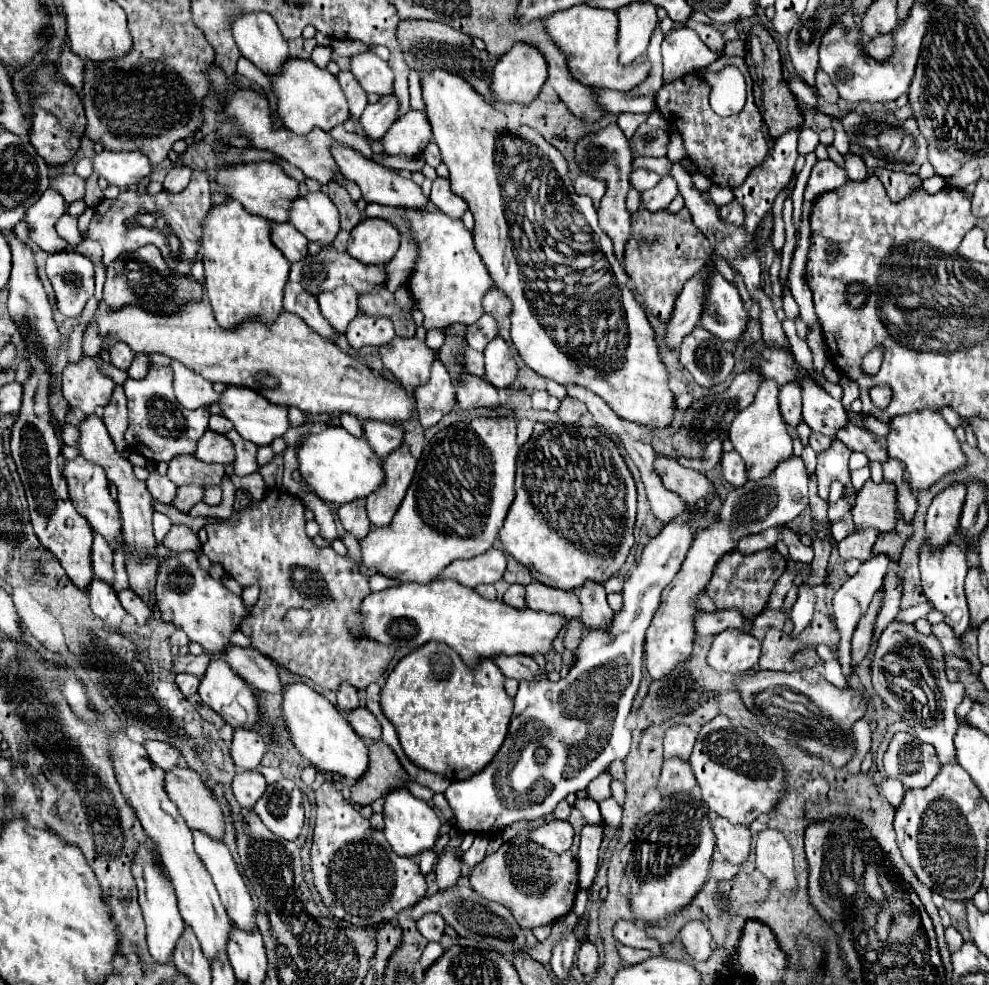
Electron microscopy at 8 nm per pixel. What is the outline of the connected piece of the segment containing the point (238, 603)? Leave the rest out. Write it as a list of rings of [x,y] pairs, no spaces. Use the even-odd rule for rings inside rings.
[[[190,550],[162,560],[156,582],[156,606],[166,622],[182,628],[188,638],[198,642],[206,652],[220,652],[228,646],[230,634],[238,630],[242,618],[246,616],[242,598],[234,596],[220,580],[214,580],[208,572],[204,572],[196,562],[196,554]]]

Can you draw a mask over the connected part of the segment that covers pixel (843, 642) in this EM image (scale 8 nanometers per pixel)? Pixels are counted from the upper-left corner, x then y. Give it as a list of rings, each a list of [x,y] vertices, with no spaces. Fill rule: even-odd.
[[[876,556],[876,558],[870,558],[866,560],[858,574],[854,574],[852,578],[848,578],[840,588],[838,592],[834,594],[832,598],[832,618],[834,618],[834,624],[836,624],[836,630],[840,632],[840,644],[836,648],[836,656],[838,656],[838,662],[842,664],[842,672],[848,676],[850,674],[850,640],[852,640],[852,634],[856,630],[856,624],[860,622],[860,618],[866,614],[872,598],[880,592],[882,588],[882,578],[886,576],[888,572],[888,566],[890,566],[890,560],[886,556]]]

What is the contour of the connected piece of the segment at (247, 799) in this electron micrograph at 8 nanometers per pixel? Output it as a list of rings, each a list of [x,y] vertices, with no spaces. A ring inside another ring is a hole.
[[[250,770],[250,772],[238,772],[232,780],[232,790],[236,800],[240,802],[240,806],[252,810],[254,802],[258,802],[258,798],[262,798],[262,794],[266,792],[266,780],[258,770]]]

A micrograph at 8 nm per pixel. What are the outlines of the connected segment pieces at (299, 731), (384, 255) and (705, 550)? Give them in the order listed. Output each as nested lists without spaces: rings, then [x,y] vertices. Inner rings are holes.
[[[296,682],[284,688],[282,694],[282,712],[284,724],[290,734],[290,742],[298,750],[300,756],[310,760],[312,766],[324,772],[336,772],[348,780],[358,780],[368,768],[368,746],[366,742],[352,730],[338,708],[330,704],[322,694],[314,692],[304,682]]]
[[[364,218],[350,232],[348,254],[366,264],[388,264],[400,246],[400,232],[382,218]]]
[[[794,454],[778,462],[776,470],[764,480],[746,482],[744,486],[734,488],[728,494],[728,498],[724,500],[718,512],[720,522],[698,534],[690,552],[686,554],[686,560],[680,572],[662,592],[660,606],[650,622],[650,628],[646,630],[646,640],[644,640],[644,664],[646,664],[650,678],[654,680],[664,678],[678,662],[690,658],[692,642],[694,642],[692,618],[698,614],[694,596],[706,588],[706,582],[710,580],[710,574],[716,562],[726,552],[732,552],[736,548],[734,542],[738,542],[738,538],[746,534],[758,534],[772,526],[790,524],[806,506],[808,506],[808,472],[806,472],[804,460]]]

